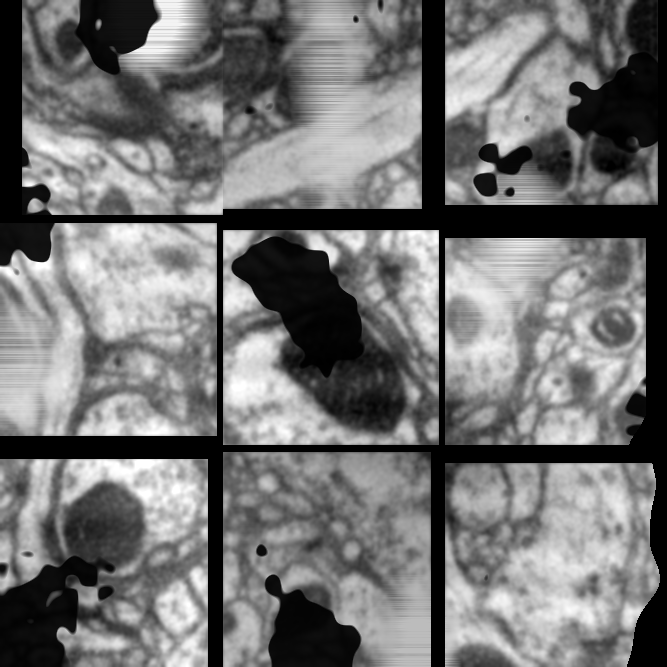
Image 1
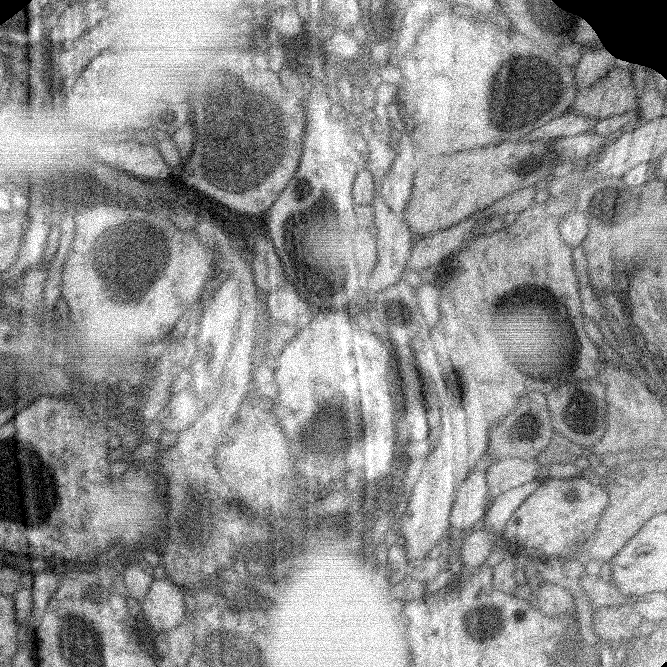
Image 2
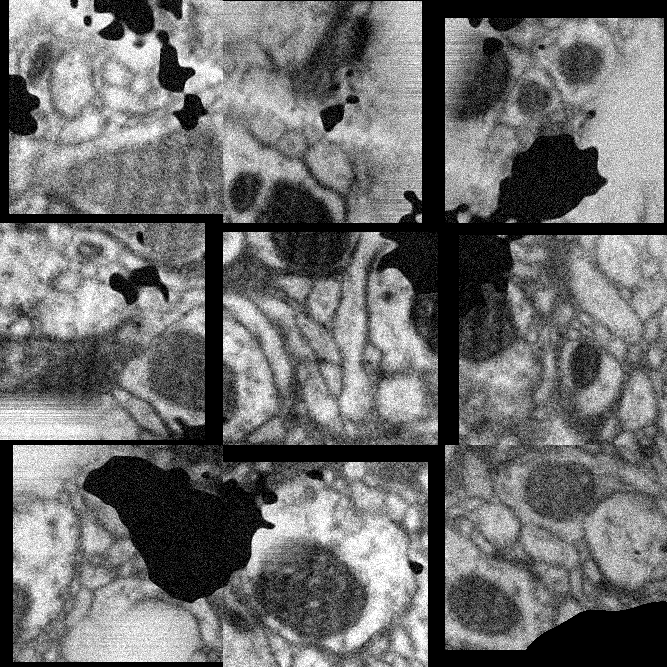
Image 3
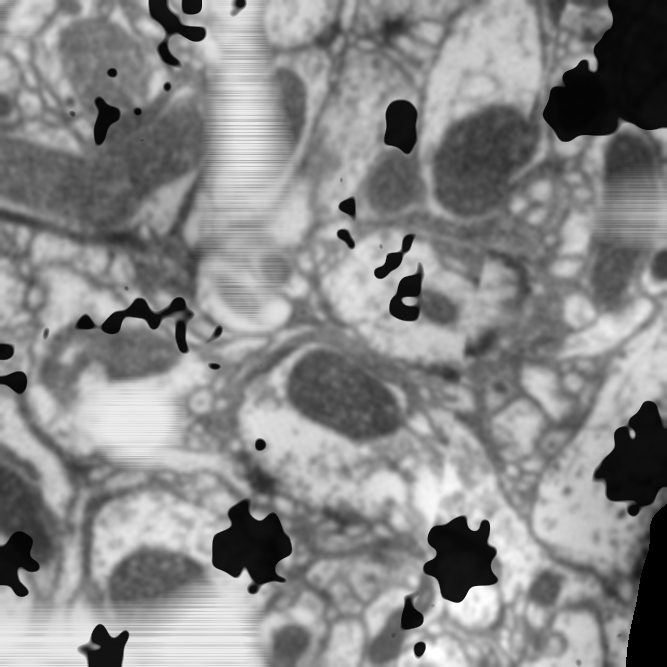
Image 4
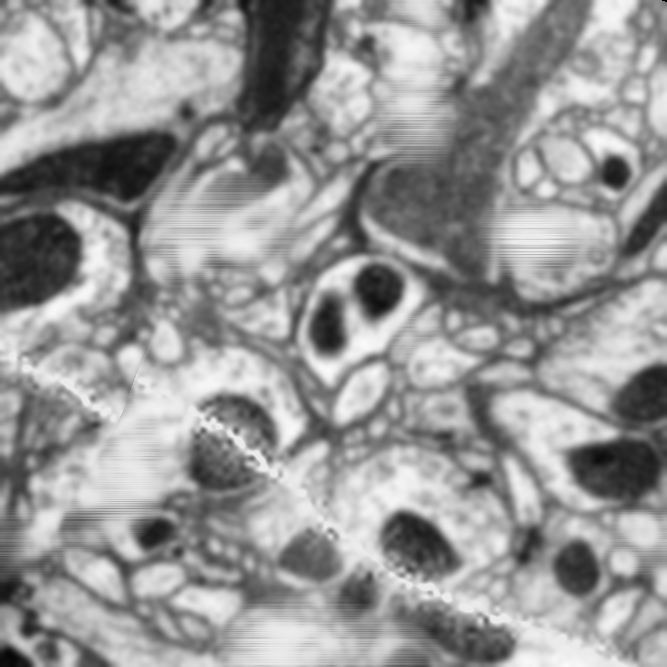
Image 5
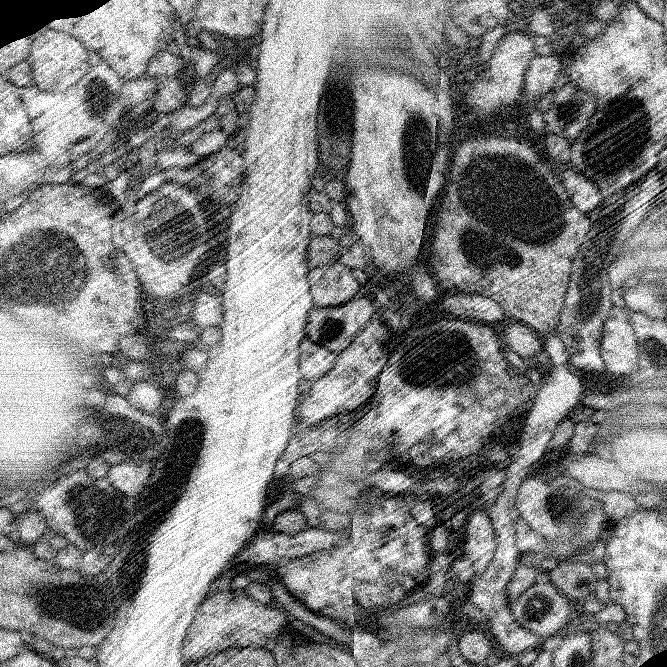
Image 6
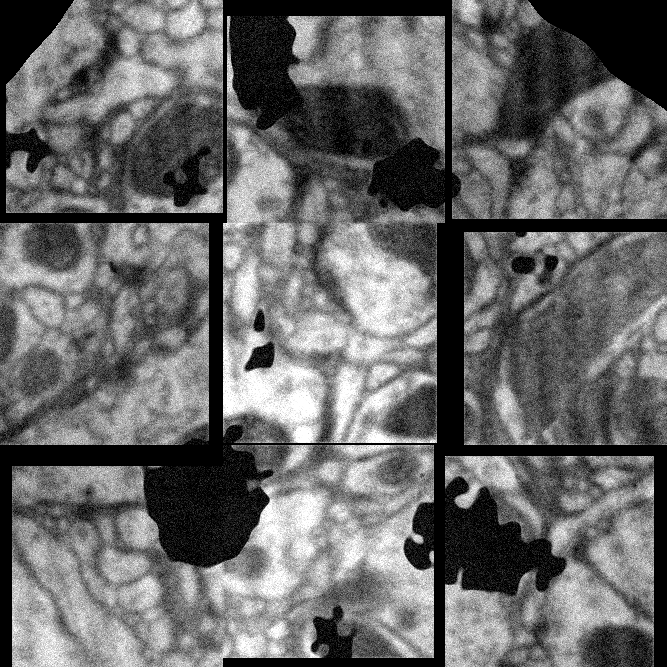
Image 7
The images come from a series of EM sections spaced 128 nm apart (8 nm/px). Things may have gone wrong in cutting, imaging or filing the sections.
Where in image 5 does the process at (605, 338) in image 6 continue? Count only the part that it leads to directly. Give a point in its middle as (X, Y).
(155, 579)

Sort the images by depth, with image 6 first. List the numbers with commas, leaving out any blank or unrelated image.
6, 1, 4, 7, 5, 3, 2

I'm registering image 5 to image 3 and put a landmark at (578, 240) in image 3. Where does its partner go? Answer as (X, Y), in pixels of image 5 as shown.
(265, 561)

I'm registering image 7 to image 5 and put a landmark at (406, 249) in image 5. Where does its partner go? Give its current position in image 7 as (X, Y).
(507, 394)

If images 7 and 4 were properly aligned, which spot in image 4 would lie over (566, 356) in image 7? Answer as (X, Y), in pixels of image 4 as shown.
(88, 168)

